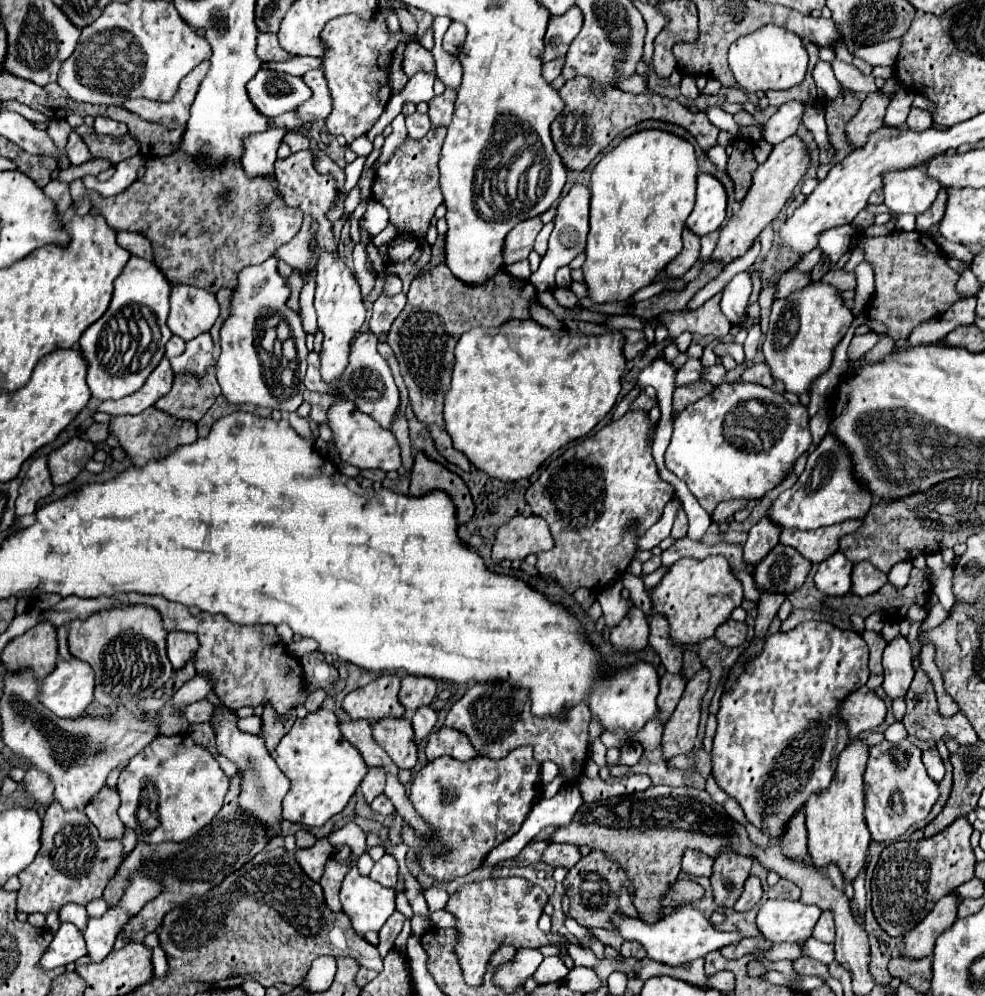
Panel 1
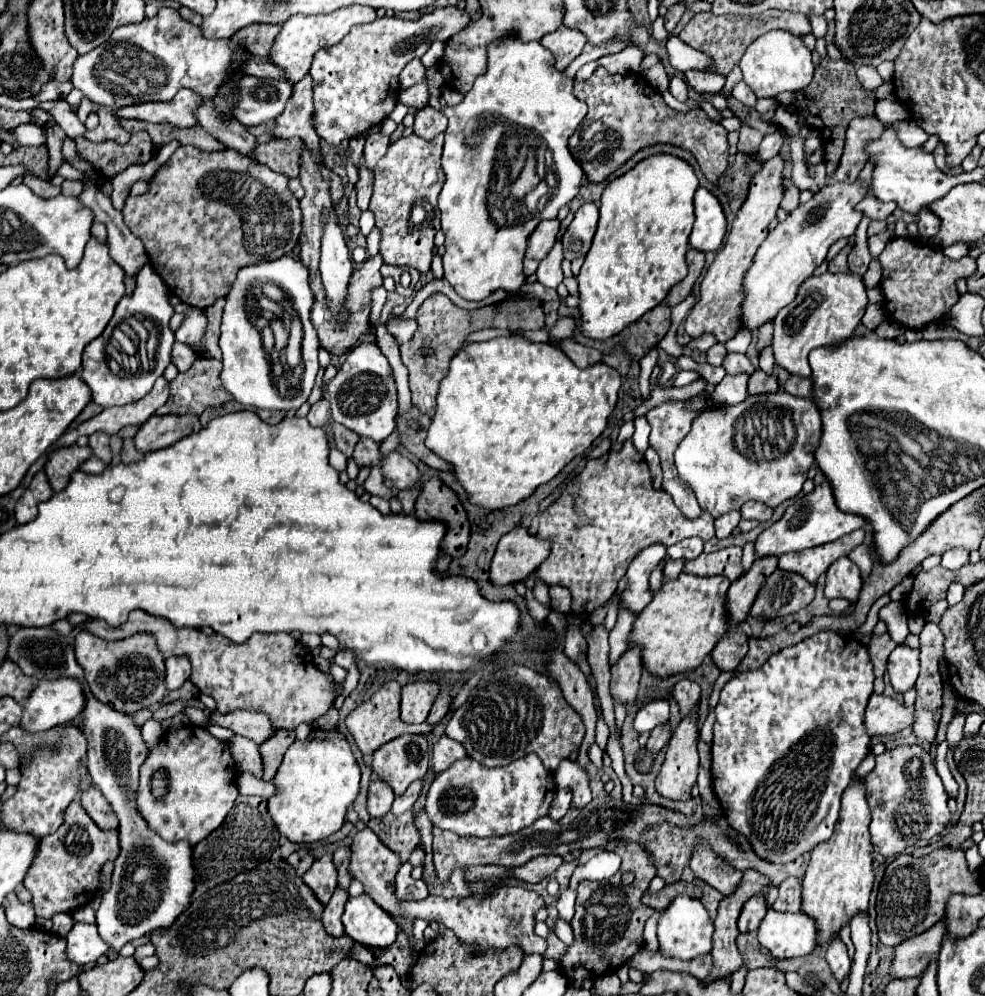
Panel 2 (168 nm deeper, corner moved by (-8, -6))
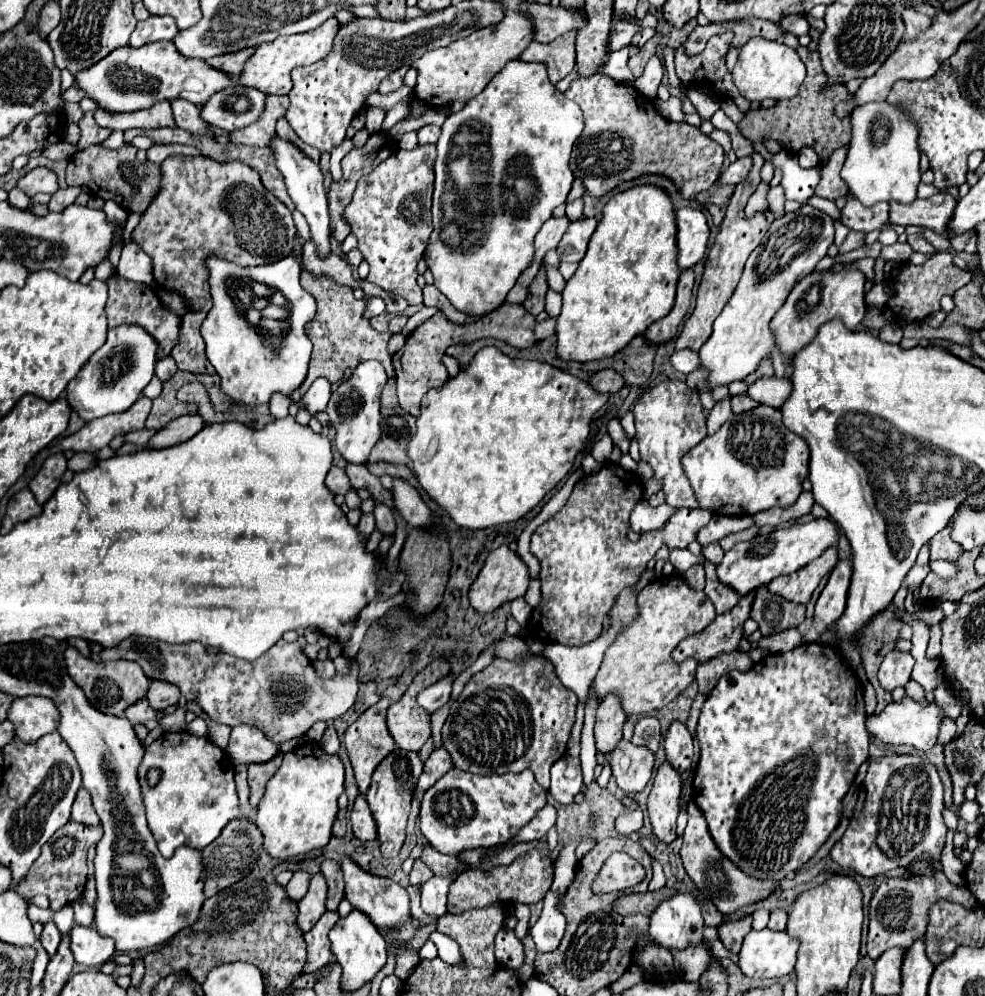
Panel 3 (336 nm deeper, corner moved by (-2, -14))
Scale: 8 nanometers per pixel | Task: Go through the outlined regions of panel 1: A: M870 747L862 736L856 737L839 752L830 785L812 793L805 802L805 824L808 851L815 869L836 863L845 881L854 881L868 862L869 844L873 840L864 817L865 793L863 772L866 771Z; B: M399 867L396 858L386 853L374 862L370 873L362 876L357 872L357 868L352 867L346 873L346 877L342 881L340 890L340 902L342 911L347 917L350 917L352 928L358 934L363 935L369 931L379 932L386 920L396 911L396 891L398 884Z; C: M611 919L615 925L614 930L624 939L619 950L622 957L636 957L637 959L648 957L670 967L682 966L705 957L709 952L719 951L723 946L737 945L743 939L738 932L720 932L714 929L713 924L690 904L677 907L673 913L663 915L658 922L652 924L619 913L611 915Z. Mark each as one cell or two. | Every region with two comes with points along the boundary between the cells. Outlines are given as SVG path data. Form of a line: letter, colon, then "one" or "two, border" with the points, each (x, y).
A: one
B: two, border (366, 875), (385, 887), (392, 887), (394, 889)
C: two, border (624, 940), (637, 941), (645, 949), (647, 956)

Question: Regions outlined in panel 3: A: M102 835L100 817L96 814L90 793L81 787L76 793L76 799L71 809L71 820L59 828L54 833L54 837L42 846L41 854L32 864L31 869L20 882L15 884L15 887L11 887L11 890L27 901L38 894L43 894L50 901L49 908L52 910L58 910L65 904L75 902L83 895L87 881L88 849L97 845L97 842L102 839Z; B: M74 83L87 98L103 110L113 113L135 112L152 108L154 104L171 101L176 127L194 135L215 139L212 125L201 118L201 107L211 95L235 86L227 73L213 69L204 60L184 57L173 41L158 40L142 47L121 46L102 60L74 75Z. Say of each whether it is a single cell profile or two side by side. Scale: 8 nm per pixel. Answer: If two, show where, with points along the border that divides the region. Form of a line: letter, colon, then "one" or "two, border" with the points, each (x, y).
A: two, border (71, 820), (87, 825), (100, 825)
B: two, border (170, 100), (180, 97), (192, 101), (200, 107)

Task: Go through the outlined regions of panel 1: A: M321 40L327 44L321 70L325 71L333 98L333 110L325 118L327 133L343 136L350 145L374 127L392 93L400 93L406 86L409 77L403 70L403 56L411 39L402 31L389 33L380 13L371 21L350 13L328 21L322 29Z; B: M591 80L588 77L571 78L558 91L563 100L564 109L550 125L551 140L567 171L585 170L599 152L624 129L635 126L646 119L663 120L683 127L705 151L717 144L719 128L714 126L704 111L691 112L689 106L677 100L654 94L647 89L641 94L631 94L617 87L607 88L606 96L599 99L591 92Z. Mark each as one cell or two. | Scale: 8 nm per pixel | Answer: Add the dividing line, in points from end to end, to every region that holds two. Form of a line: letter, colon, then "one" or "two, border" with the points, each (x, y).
A: two, border (408, 41), (402, 40), (394, 48), (388, 64), (387, 83), (393, 92)
B: one

